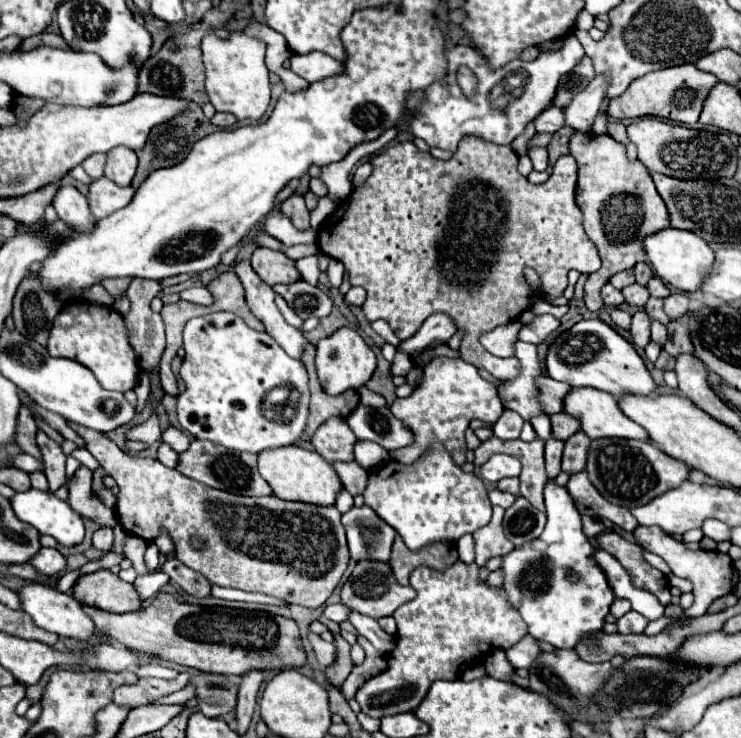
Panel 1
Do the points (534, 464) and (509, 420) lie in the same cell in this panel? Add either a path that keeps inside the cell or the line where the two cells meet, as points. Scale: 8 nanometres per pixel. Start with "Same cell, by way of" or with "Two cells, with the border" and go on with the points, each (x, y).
Two cells, with the border (493, 434), (496, 437), (498, 437), (498, 439), (503, 439), (504, 441), (520, 438)

